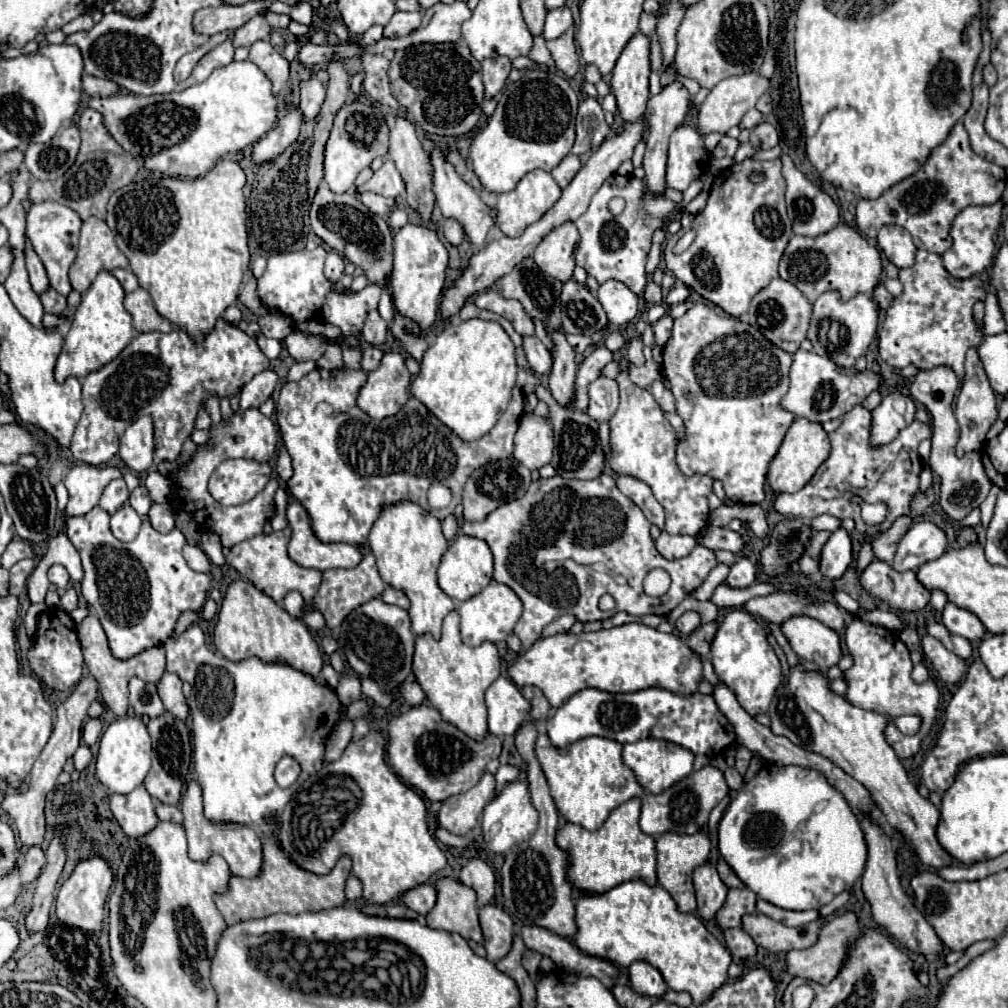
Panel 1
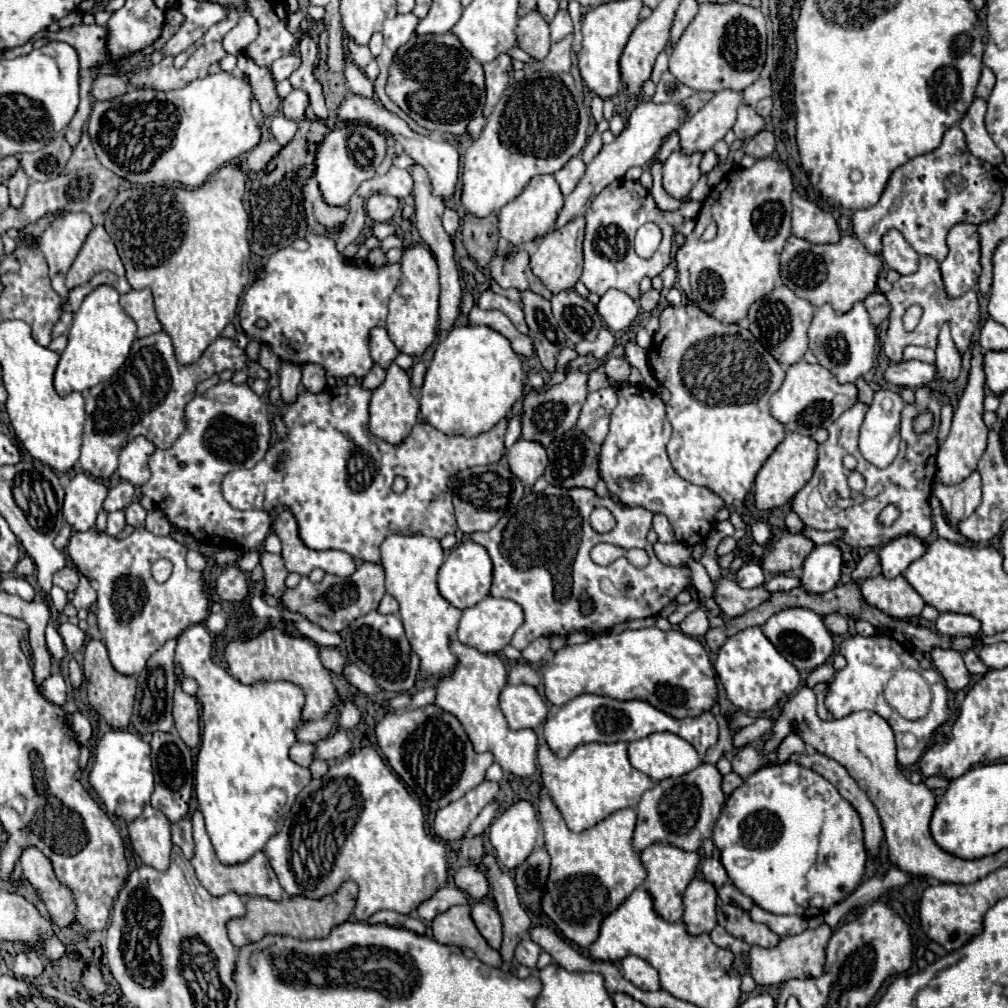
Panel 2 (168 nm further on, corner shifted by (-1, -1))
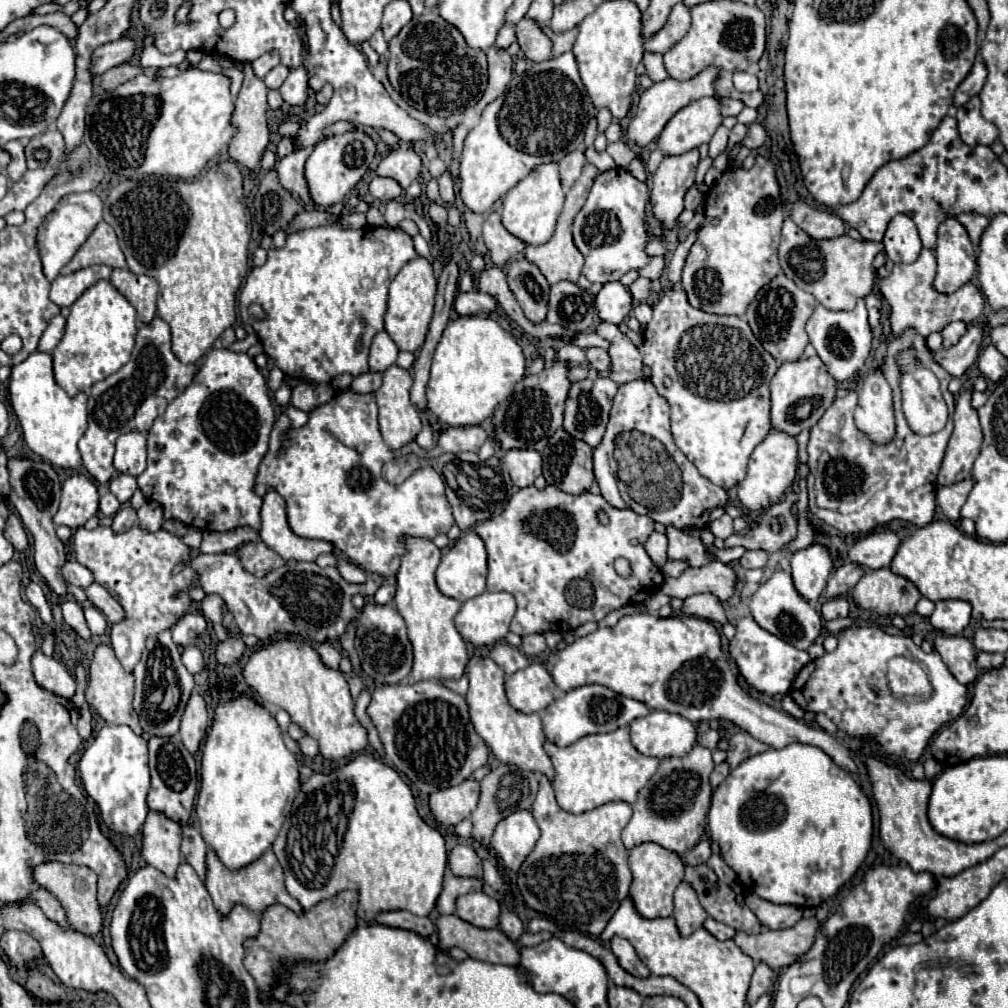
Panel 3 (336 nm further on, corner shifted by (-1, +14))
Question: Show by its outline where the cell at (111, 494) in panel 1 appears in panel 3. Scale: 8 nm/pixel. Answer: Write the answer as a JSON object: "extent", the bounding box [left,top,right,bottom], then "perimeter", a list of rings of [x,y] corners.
{"extent":[108,473,138,503],"perimeter":[[[118,473],[110,479],[108,487],[110,487],[110,493],[114,493],[118,497],[120,503],[126,503],[126,501],[130,501],[130,497],[138,485],[136,485],[136,477],[126,475],[126,473]]]}

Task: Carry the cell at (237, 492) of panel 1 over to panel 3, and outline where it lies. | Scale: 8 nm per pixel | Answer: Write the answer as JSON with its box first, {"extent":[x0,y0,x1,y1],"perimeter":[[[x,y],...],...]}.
{"extent":[254,391,488,575],"perimeter":[[[340,391],[336,397],[308,413],[308,423],[300,429],[292,431],[292,441],[284,453],[280,453],[282,433],[286,431],[286,417],[278,417],[274,429],[270,433],[270,447],[264,459],[258,465],[254,485],[262,485],[266,489],[276,489],[288,507],[288,523],[290,529],[308,539],[322,539],[336,545],[336,549],[346,555],[352,563],[360,565],[368,573],[394,575],[398,571],[398,561],[402,555],[400,535],[414,535],[424,539],[434,539],[438,533],[448,533],[454,523],[450,503],[444,495],[444,483],[440,475],[430,469],[420,469],[420,475],[408,477],[402,485],[390,485],[380,477],[382,465],[400,453],[416,453],[420,457],[438,457],[442,453],[460,453],[460,451],[478,451],[482,443],[488,439],[484,427],[446,427],[438,433],[432,449],[422,449],[416,441],[398,449],[396,453],[388,449],[386,441],[378,431],[378,411],[372,393],[360,395],[354,391]]]}

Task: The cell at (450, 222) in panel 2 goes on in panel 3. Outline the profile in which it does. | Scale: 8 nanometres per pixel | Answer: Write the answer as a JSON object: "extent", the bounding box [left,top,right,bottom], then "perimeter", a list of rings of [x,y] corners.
{"extent":[438,173,456,207],"perimeter":[[[444,173],[444,175],[438,179],[438,185],[440,185],[440,197],[442,197],[442,201],[446,203],[446,207],[454,205],[456,195],[454,195],[454,183],[452,183],[450,175]]]}

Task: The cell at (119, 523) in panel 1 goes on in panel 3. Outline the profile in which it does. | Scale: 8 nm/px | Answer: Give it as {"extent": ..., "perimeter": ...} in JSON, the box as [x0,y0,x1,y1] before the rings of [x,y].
{"extent":[100,493,122,517],"perimeter":[[[104,493],[104,495],[100,497],[100,513],[102,513],[104,517],[114,517],[120,507],[122,507],[120,501],[118,501],[112,493]]]}

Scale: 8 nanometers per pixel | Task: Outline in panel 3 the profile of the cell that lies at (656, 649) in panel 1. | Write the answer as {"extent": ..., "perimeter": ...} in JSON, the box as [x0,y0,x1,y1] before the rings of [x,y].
{"extent":[548,613,858,777],"perimeter":[[[650,613],[624,615],[614,627],[600,627],[586,637],[576,637],[574,643],[564,649],[552,651],[548,655],[548,669],[556,687],[562,691],[598,683],[624,697],[644,701],[650,709],[678,713],[692,723],[704,719],[728,719],[774,749],[784,749],[790,743],[820,747],[836,765],[858,777],[856,763],[834,735],[752,699],[738,685],[738,679],[720,649],[718,629],[706,619],[686,615],[662,619]]]}

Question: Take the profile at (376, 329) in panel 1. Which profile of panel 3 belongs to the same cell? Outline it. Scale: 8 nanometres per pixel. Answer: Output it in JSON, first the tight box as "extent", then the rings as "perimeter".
{"extent":[368,331,398,373],"perimeter":[[[386,331],[376,333],[370,347],[370,361],[368,361],[370,369],[378,369],[382,373],[396,363],[396,357],[398,357],[398,345],[390,339],[390,335]]]}

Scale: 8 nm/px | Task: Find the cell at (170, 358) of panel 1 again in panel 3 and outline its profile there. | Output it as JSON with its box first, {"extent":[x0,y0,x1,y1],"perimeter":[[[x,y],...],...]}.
{"extent":[78,317,200,483],"perimeter":[[[154,317],[152,323],[138,327],[130,361],[110,377],[94,383],[88,395],[88,429],[78,441],[78,449],[86,471],[98,483],[108,483],[114,475],[112,457],[116,439],[130,431],[146,433],[154,419],[166,411],[168,403],[192,383],[198,369],[200,367],[196,363],[186,365],[176,359],[170,347],[170,329],[166,321]]]}

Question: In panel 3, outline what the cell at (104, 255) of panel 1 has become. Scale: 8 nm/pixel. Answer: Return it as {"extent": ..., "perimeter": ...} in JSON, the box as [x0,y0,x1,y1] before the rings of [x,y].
{"extent":[60,221,126,275],"perimeter":[[[100,221],[96,225],[92,235],[78,249],[78,253],[62,267],[60,273],[68,275],[68,273],[74,273],[74,271],[90,267],[90,265],[110,265],[114,269],[126,267],[126,261],[124,261],[124,255],[120,251],[116,233],[106,221]]]}

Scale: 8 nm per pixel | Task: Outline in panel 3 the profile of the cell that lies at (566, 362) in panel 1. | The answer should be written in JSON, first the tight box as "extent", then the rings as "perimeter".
{"extent":[504,257,550,323],"perimeter":[[[524,257],[510,261],[510,265],[506,265],[504,271],[508,285],[516,295],[524,315],[532,323],[542,323],[548,313],[548,295],[550,295],[550,285],[546,277],[534,263],[526,261]]]}

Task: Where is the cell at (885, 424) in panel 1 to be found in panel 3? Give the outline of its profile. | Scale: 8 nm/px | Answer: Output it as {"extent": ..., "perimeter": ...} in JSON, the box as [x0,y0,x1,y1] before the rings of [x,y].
{"extent":[854,371,896,445],"perimeter":[[[882,371],[870,373],[862,383],[854,419],[874,445],[888,445],[896,437],[892,389]]]}

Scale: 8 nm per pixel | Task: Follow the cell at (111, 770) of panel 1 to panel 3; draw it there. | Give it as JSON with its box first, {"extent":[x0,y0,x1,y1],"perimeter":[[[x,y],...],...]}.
{"extent":[78,725,150,837],"perimeter":[[[106,725],[84,751],[78,767],[84,789],[98,803],[104,823],[126,837],[140,833],[148,813],[146,793],[150,789],[146,739],[136,735],[128,725]]]}

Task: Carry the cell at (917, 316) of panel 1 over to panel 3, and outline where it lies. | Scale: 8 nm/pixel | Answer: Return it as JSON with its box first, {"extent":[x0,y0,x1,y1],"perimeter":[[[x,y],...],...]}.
{"extent":[878,249,984,337],"perimeter":[[[922,249],[920,257],[910,265],[894,265],[890,277],[880,279],[878,287],[884,299],[890,303],[890,323],[892,323],[892,335],[900,337],[906,329],[916,329],[920,335],[928,335],[934,331],[942,331],[942,325],[950,321],[964,321],[966,325],[974,323],[982,311],[984,311],[984,297],[978,291],[976,285],[970,281],[962,285],[958,291],[946,295],[934,289],[934,277],[936,277],[936,257],[930,249]]]}

